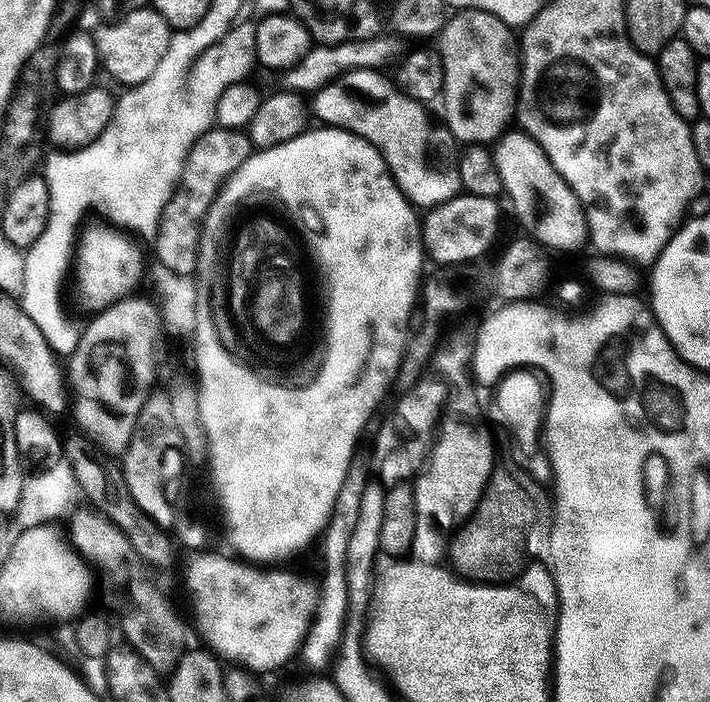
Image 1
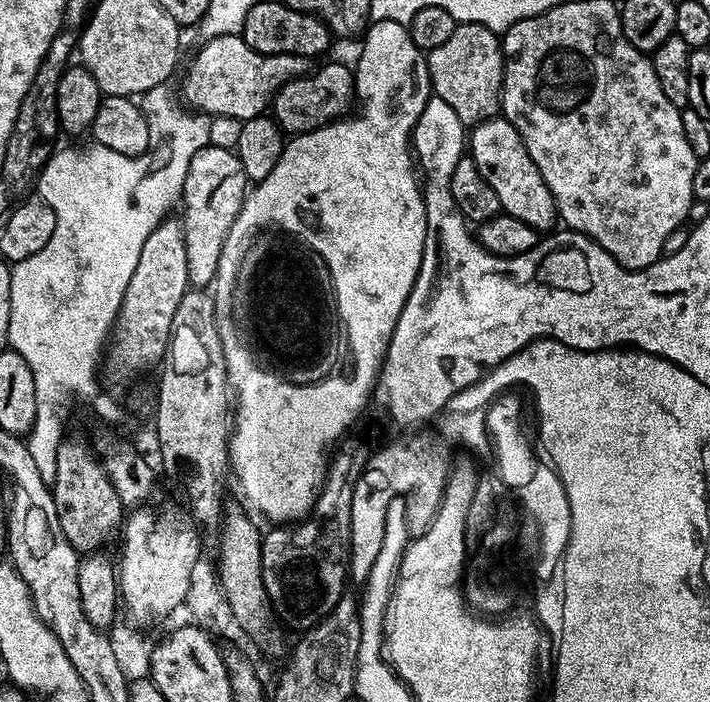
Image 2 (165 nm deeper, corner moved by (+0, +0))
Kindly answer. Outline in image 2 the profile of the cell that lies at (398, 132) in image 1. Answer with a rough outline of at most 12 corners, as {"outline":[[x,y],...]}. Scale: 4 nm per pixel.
{"outline":[[324,64],[297,75],[270,108],[288,134],[343,117],[354,101],[354,72]]}

